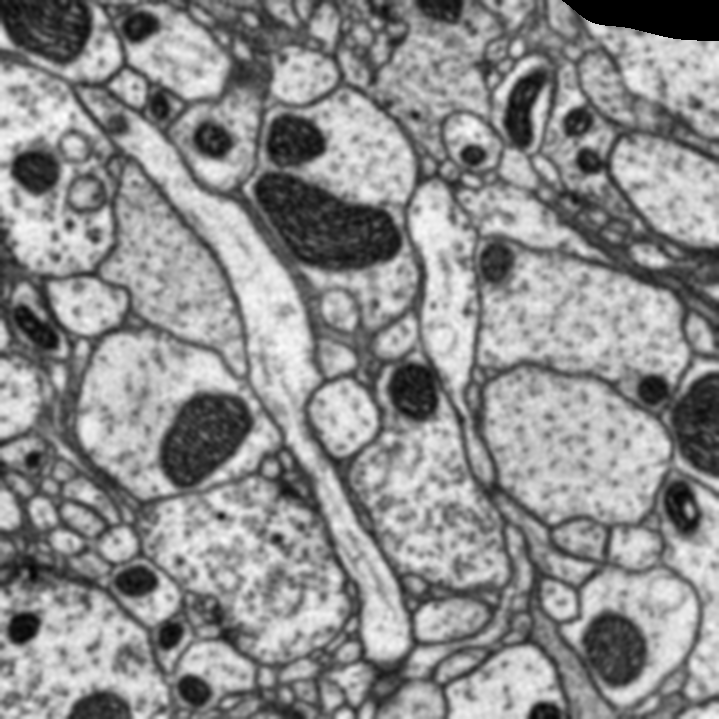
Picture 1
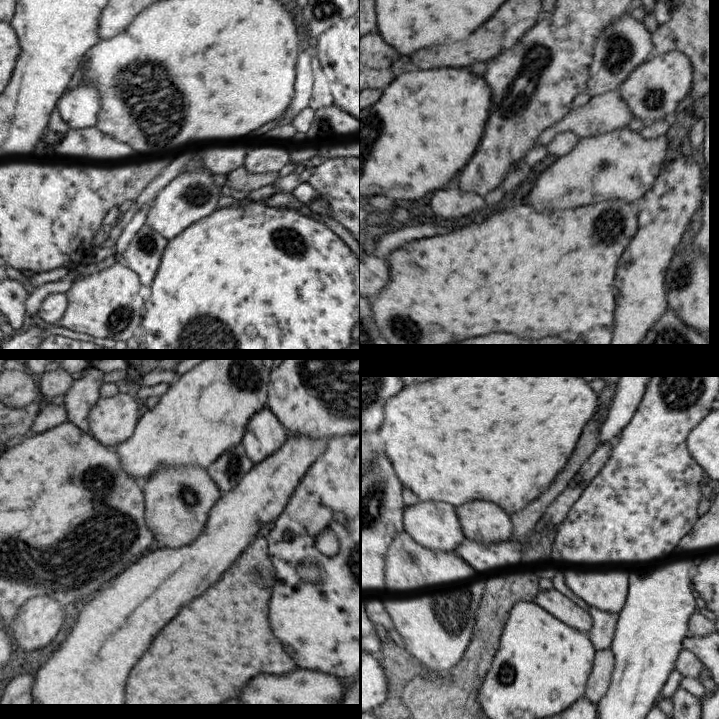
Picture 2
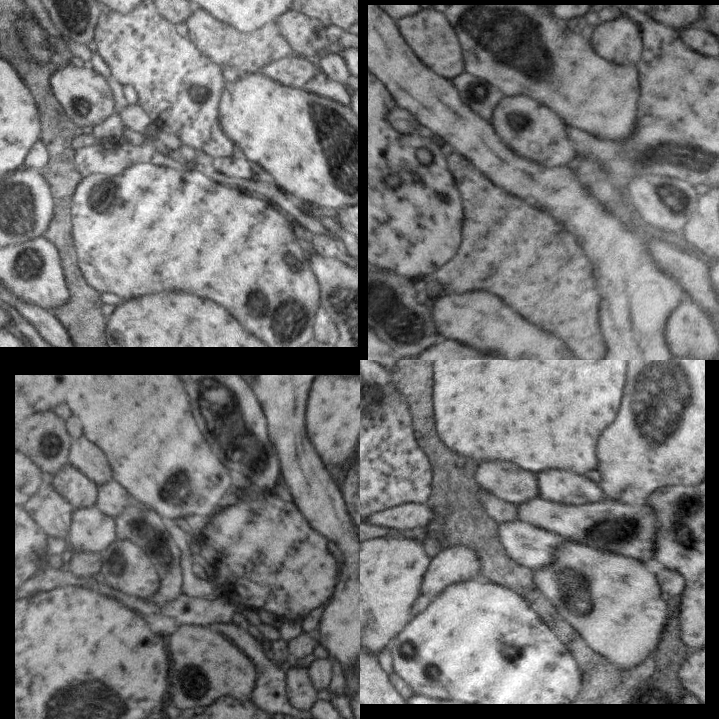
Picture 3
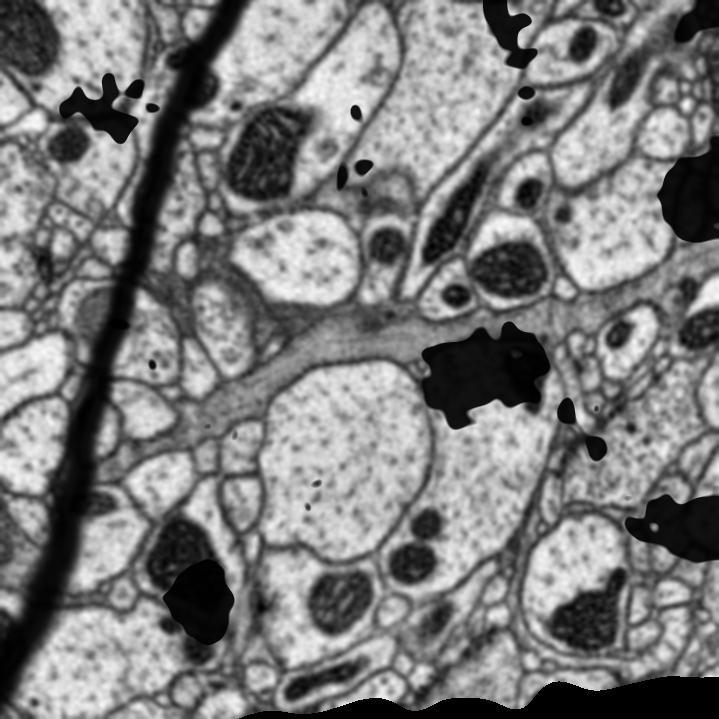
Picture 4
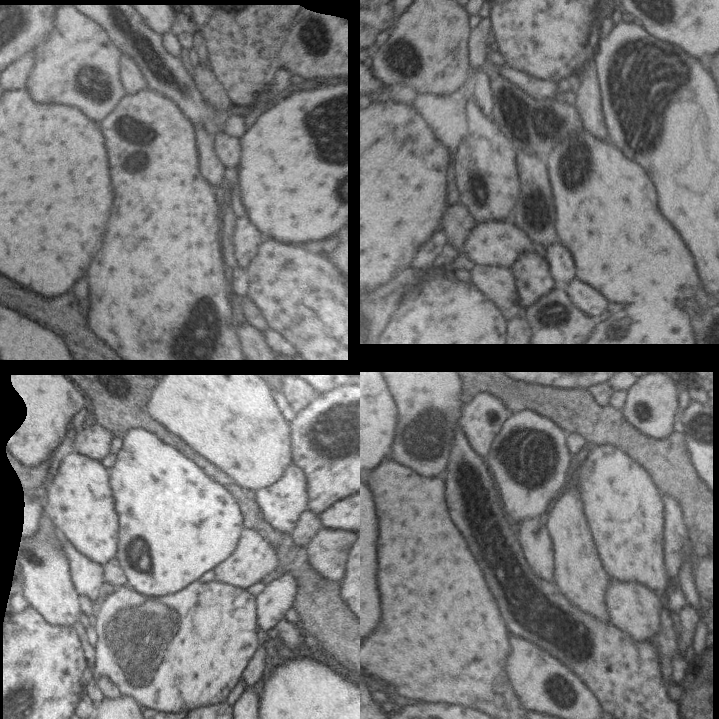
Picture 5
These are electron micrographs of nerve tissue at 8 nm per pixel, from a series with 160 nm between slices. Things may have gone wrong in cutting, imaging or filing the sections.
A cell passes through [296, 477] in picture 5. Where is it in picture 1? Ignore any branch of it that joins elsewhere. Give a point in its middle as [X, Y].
[556, 600]

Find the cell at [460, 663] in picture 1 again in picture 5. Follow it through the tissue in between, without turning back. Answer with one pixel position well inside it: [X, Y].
[250, 563]

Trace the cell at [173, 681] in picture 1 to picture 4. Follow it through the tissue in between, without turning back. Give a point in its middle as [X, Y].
[90, 156]

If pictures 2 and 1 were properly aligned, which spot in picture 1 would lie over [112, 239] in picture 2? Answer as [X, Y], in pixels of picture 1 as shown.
[208, 619]

